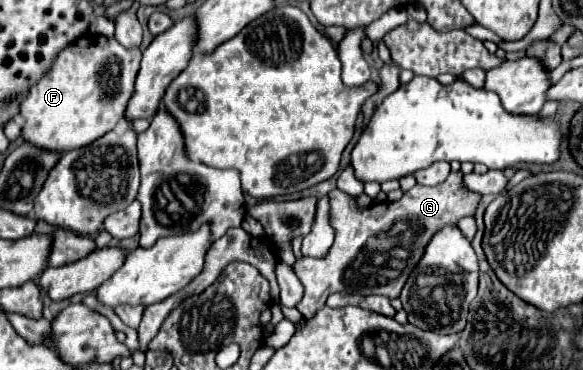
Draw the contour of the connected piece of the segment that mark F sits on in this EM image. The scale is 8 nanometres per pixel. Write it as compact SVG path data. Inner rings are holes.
M85 34L73 44L69 44L65 50L61 50L57 60L53 62L53 68L29 90L27 100L21 102L21 114L25 118L23 138L41 148L65 152L65 150L75 150L85 144L91 144L105 132L113 130L117 120L123 118L125 104L133 92L135 76L139 72L139 62L141 62L141 56L135 58L137 52L139 52L137 48L127 50L125 46L121 46L115 40L115 36L107 38L107 36L93 36L93 34Z

